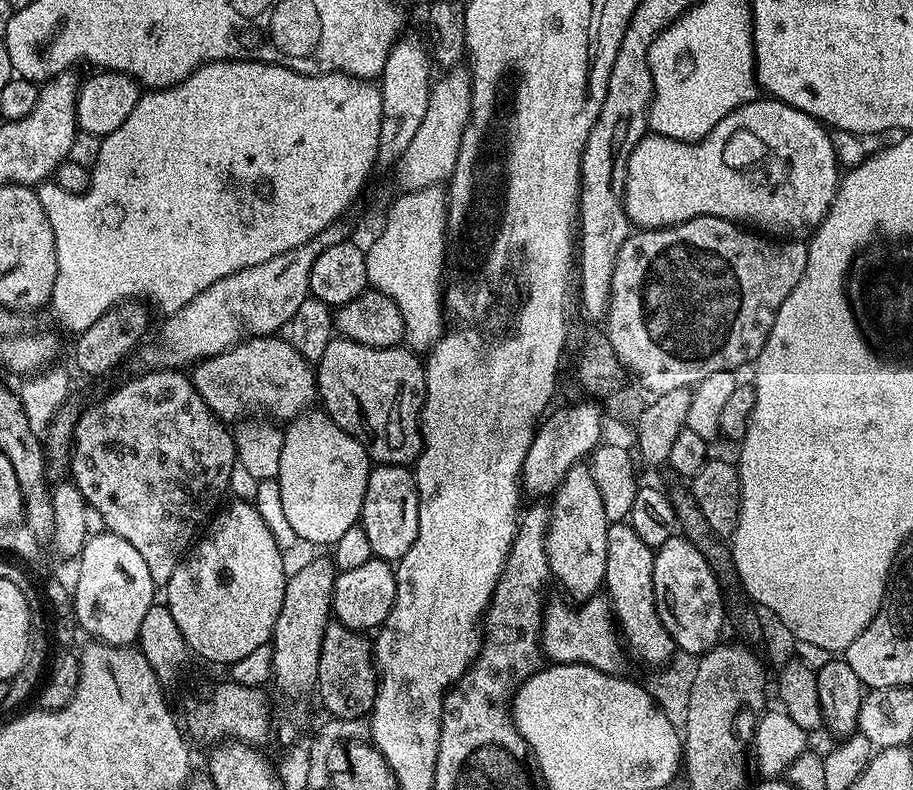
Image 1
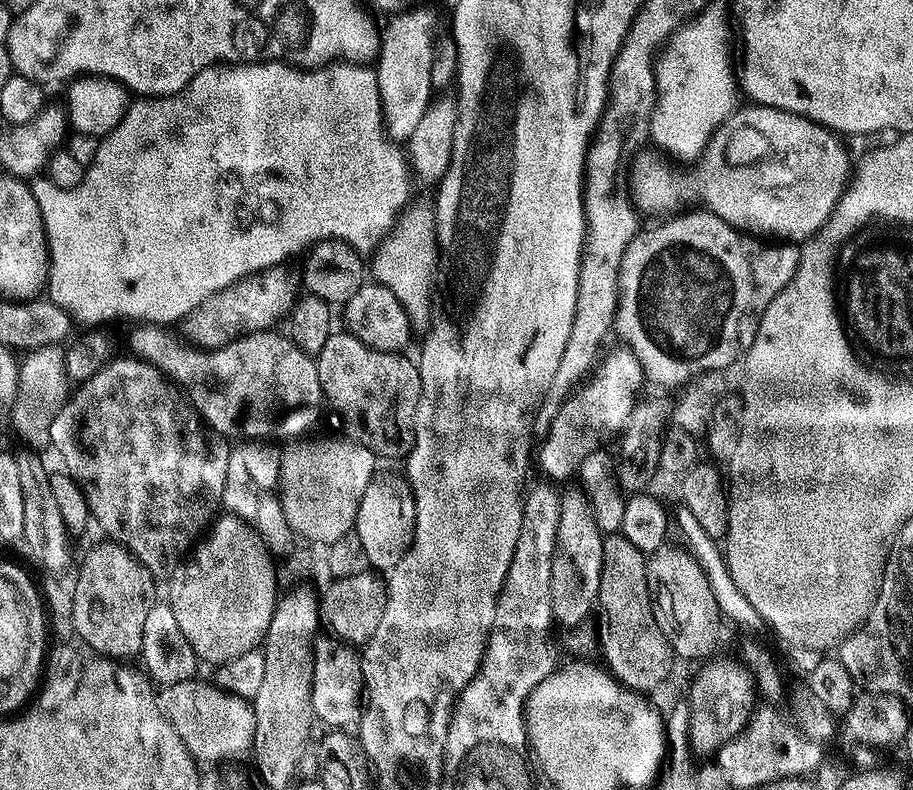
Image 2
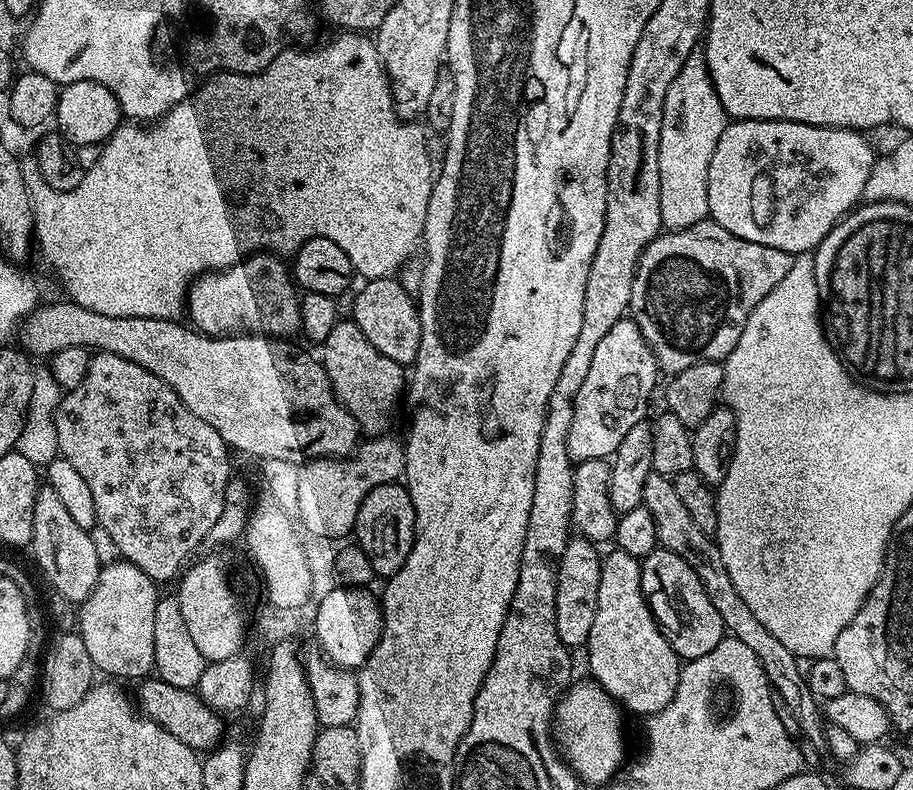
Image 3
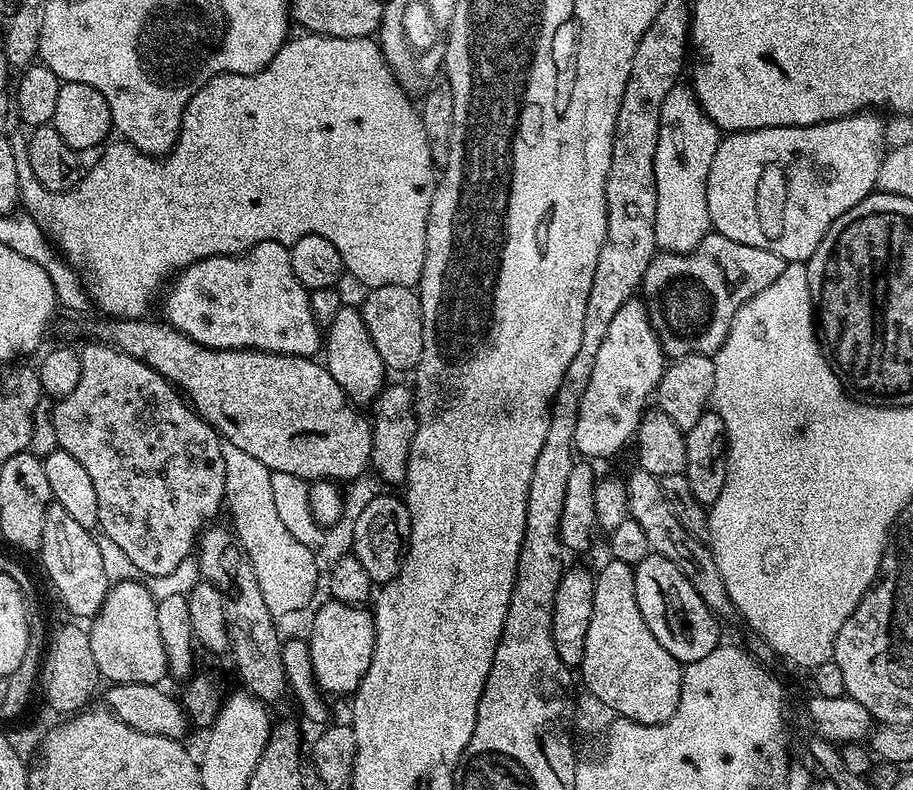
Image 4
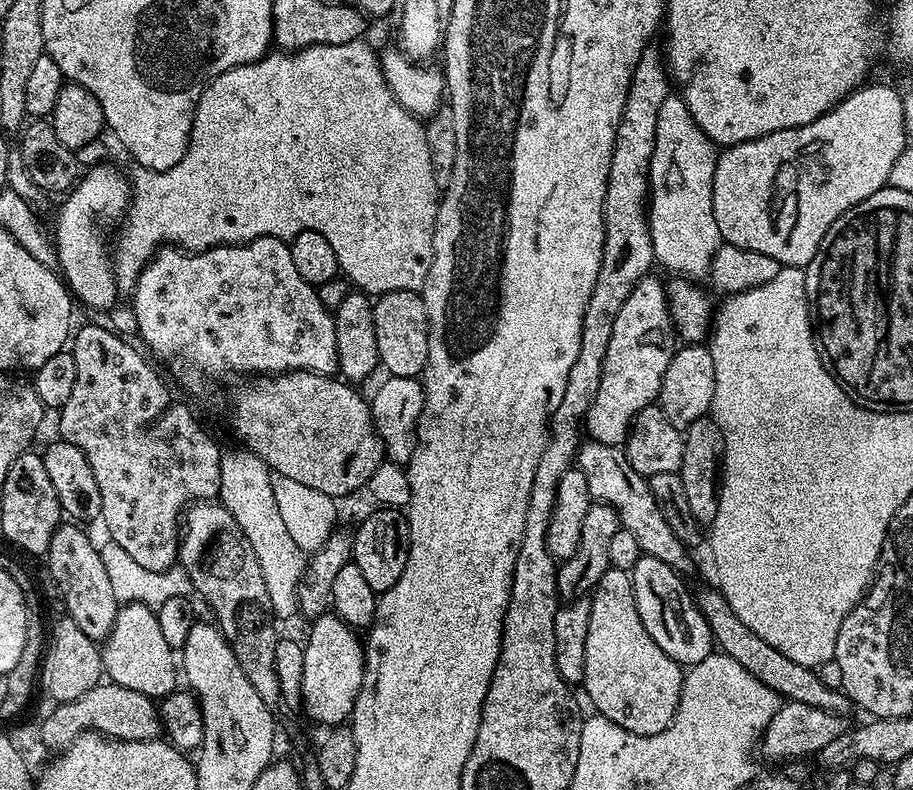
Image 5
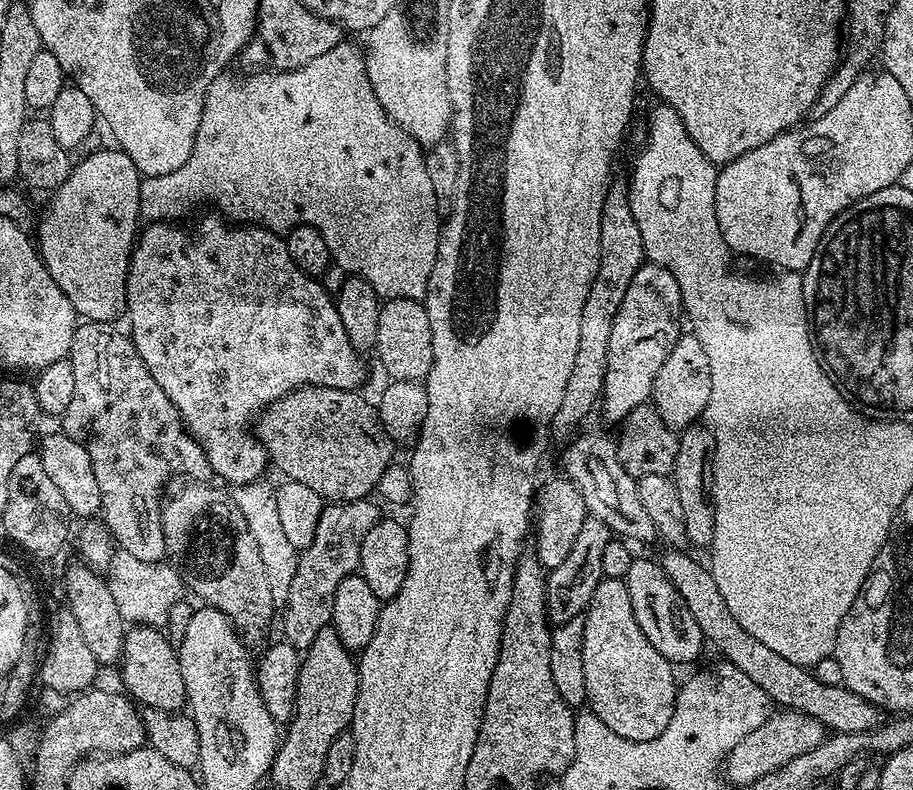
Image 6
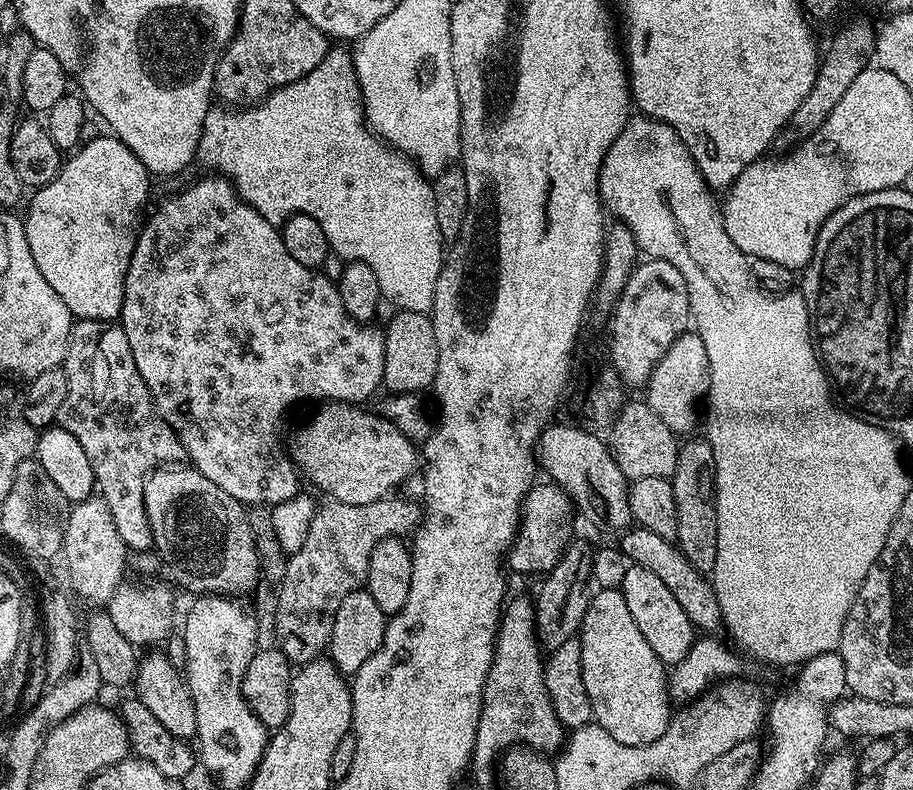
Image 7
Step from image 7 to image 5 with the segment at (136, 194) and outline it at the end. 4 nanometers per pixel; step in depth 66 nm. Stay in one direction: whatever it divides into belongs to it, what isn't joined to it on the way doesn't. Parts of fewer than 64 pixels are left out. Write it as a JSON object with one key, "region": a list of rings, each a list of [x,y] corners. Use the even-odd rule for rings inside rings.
{"region":[[[100,164],[89,172],[87,169],[63,200],[64,205],[56,216],[56,232],[54,228],[56,262],[62,279],[72,296],[79,303],[81,300],[88,310],[107,310],[117,303],[118,289],[110,248],[104,245],[104,239],[108,228],[115,229],[128,211],[129,177],[108,164]]]}

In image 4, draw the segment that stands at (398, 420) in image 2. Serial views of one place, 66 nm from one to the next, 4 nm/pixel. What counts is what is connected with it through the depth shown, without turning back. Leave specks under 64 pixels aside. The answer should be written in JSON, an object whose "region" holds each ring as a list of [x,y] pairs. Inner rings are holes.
{"region":[[[342,306],[334,322],[326,325],[326,331],[322,336],[322,360],[330,370],[334,382],[342,386],[348,399],[357,406],[368,404],[379,392],[386,388],[386,369],[382,362],[382,354],[374,347],[370,338],[370,330],[366,330],[366,322],[362,318],[359,307]]]}

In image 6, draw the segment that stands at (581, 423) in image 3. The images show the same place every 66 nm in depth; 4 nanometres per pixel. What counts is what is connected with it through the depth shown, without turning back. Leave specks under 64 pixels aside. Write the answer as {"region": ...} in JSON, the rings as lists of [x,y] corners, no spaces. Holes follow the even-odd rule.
{"region":[[[645,262],[638,274],[634,274],[634,279],[626,290],[626,298],[622,298],[622,306],[618,306],[618,318],[614,318],[614,330],[610,334],[610,354],[606,354],[606,382],[600,410],[603,410],[608,421],[618,424],[624,420],[626,414],[651,399],[658,370],[662,370],[662,362],[666,362],[670,350],[682,335],[679,320],[682,320],[683,306],[684,299],[680,287],[670,270]]]}

